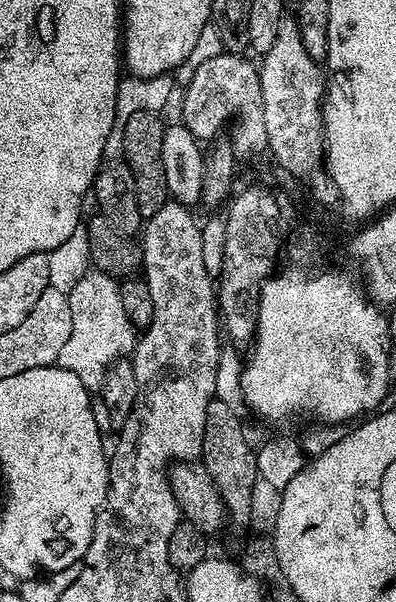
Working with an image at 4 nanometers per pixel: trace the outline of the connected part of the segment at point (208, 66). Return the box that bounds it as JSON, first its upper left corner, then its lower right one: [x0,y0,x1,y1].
[180,52,269,162]

